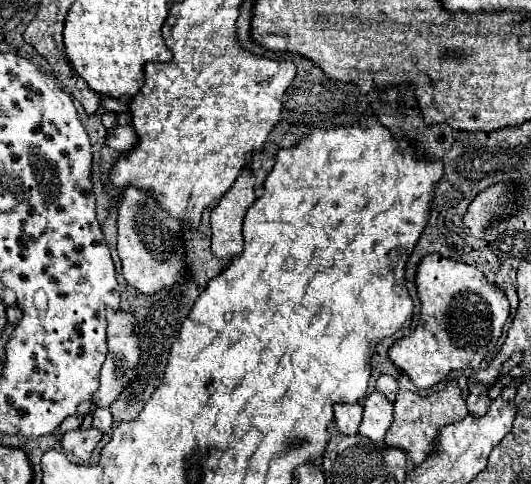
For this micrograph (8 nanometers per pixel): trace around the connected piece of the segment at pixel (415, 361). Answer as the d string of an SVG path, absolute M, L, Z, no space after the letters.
M437 253L427 255L419 263L415 287L421 299L419 325L409 337L397 339L389 347L387 357L397 369L409 375L417 389L429 389L445 379L449 371L475 369L481 365L503 333L503 325L509 317L509 301L477 267Z

